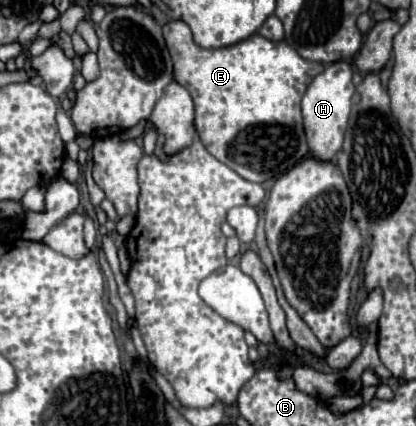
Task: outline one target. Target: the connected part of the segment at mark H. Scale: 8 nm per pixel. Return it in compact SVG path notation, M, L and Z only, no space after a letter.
M335 61L335 65L325 67L307 87L301 107L303 107L303 123L305 135L311 149L311 155L321 161L329 161L341 149L343 133L347 127L349 111L351 111L351 97L355 93L355 85L351 83L353 67L347 61Z

